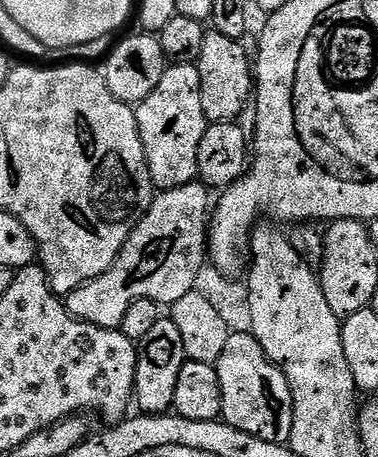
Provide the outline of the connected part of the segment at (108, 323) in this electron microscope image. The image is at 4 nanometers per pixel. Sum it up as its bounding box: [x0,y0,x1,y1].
[64,183,212,330]

